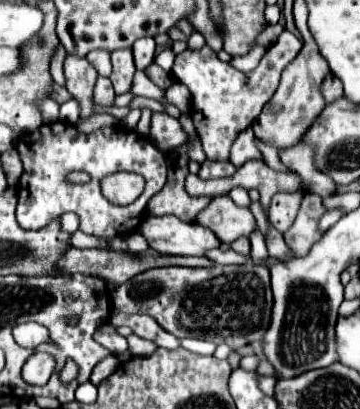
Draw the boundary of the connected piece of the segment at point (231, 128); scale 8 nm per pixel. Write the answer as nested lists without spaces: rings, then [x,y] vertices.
[[[284,31],[278,37],[278,41],[266,51],[260,65],[250,73],[236,71],[230,63],[220,61],[218,55],[210,51],[210,47],[204,47],[200,51],[186,49],[184,53],[176,55],[172,75],[180,83],[184,83],[192,95],[190,113],[202,137],[204,153],[208,159],[228,159],[232,141],[238,137],[240,131],[250,127],[254,119],[260,115],[262,107],[268,103],[268,99],[274,95],[280,83],[282,69],[298,55],[300,49],[302,49],[302,41],[290,31]]]

